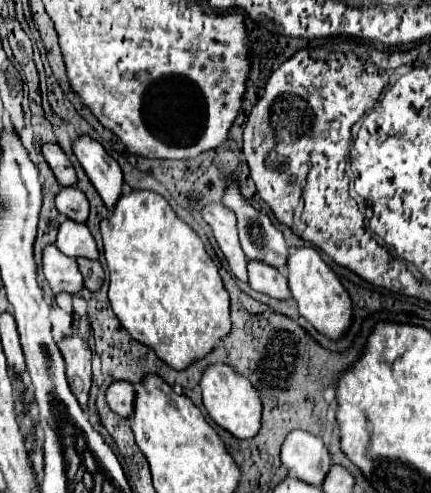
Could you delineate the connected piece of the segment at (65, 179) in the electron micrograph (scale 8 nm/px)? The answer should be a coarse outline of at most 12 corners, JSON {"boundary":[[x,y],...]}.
{"boundary":[[56,143],[42,155],[62,187],[76,183],[74,167]]}

